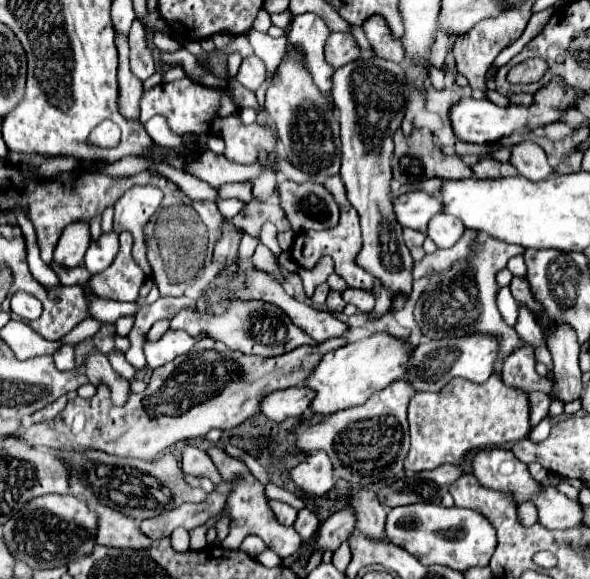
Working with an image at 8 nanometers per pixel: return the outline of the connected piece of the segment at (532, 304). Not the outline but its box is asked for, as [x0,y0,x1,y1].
[509,278,541,314]

